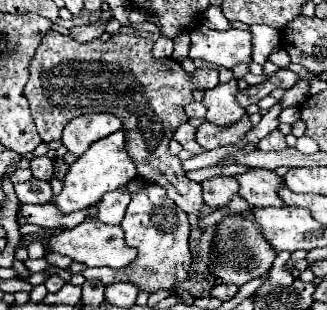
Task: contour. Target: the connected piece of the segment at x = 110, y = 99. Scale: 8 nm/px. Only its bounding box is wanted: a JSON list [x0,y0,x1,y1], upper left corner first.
[24,31,218,245]

